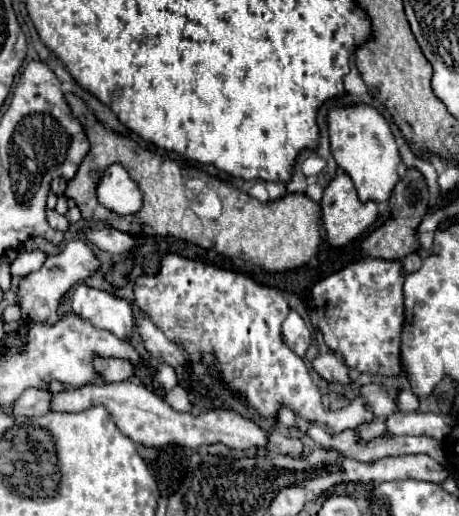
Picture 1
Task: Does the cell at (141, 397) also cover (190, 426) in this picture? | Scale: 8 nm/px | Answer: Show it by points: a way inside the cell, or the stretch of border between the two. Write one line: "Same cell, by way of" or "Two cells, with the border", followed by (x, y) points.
Same cell, by way of (182, 418)

